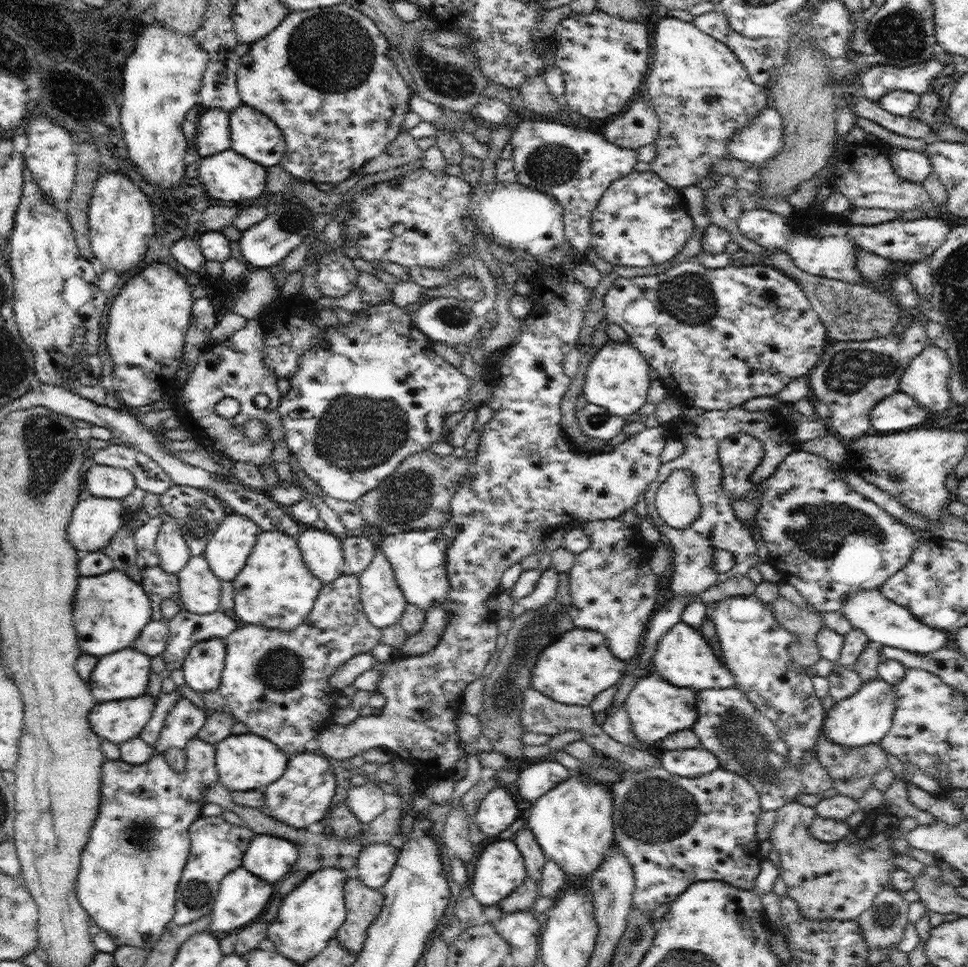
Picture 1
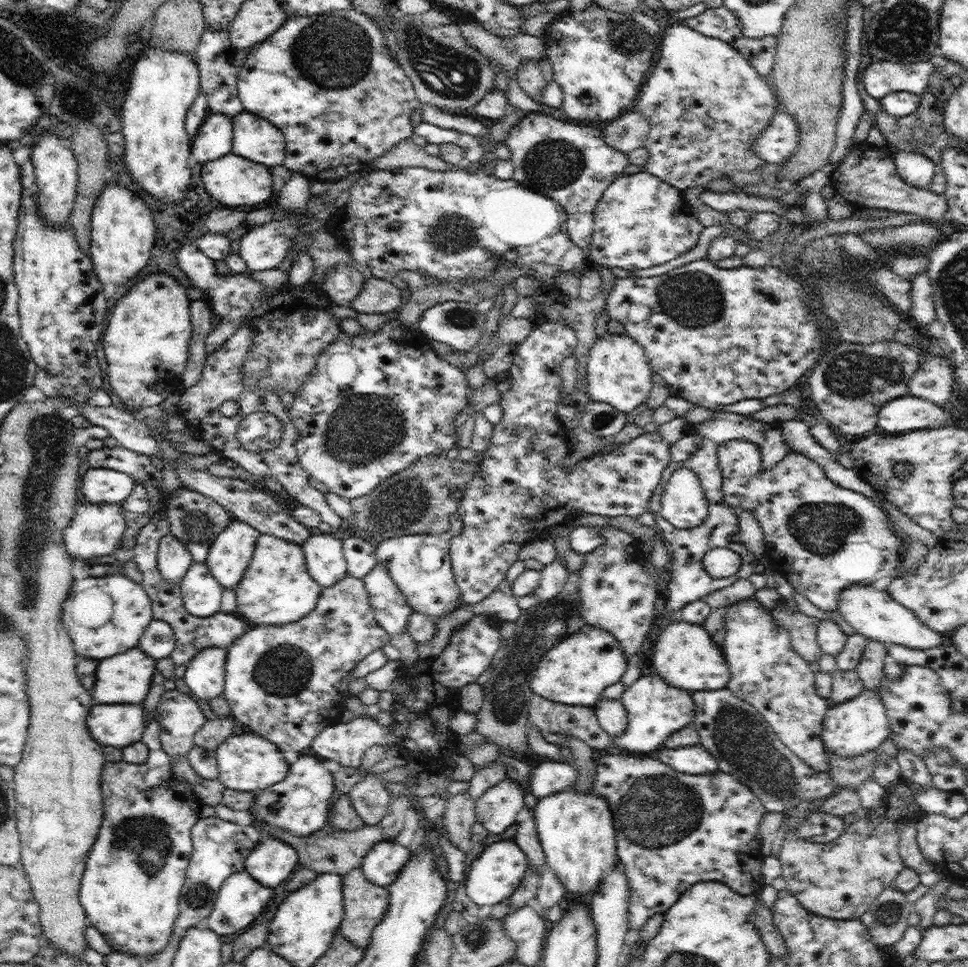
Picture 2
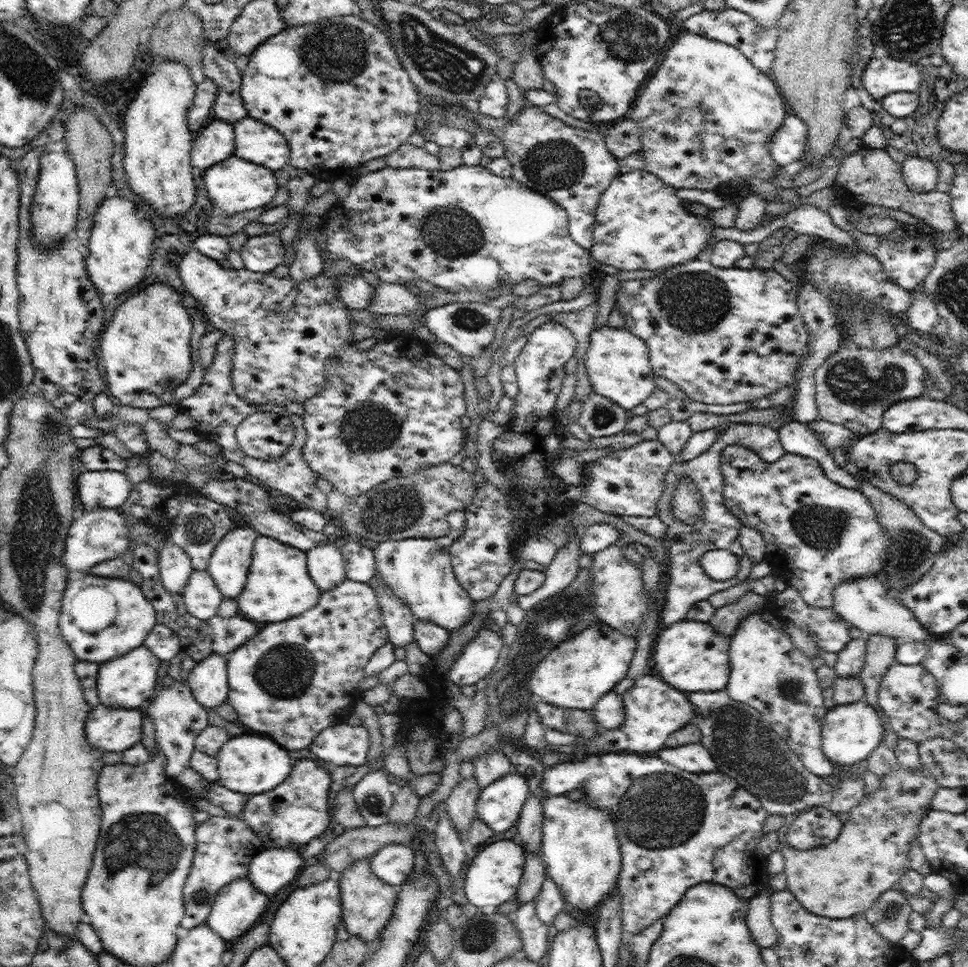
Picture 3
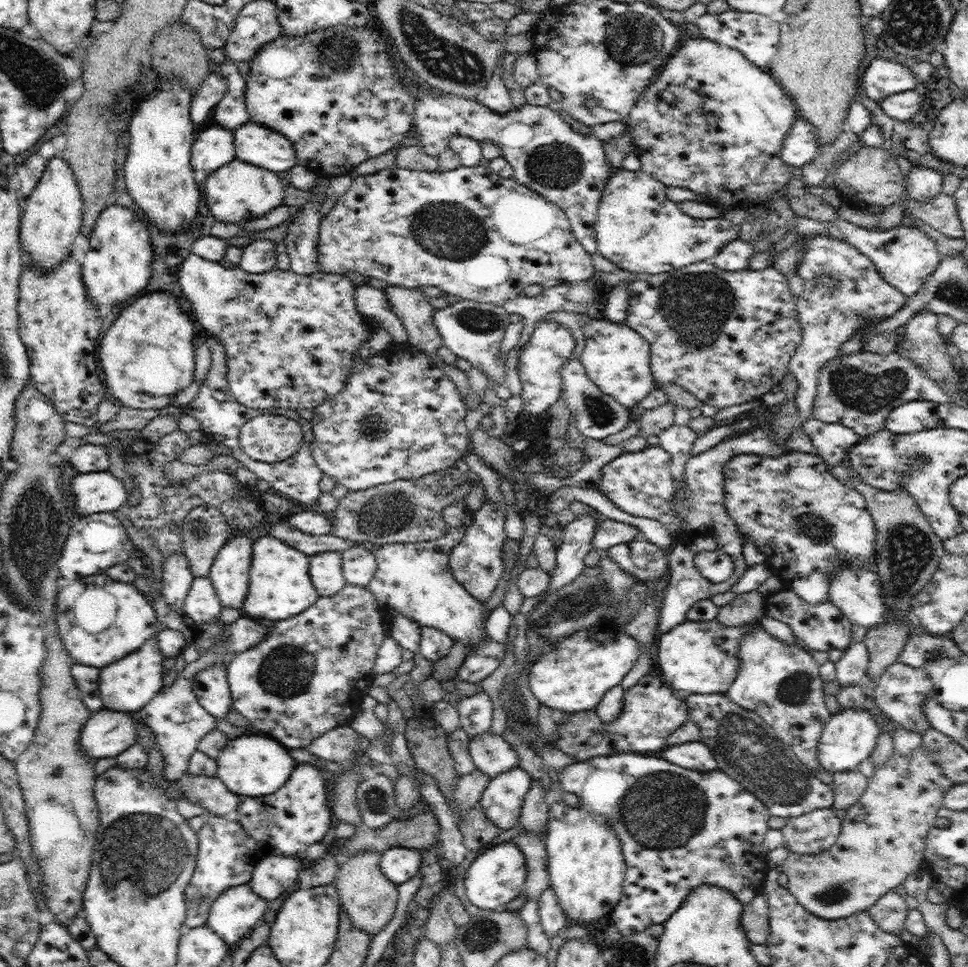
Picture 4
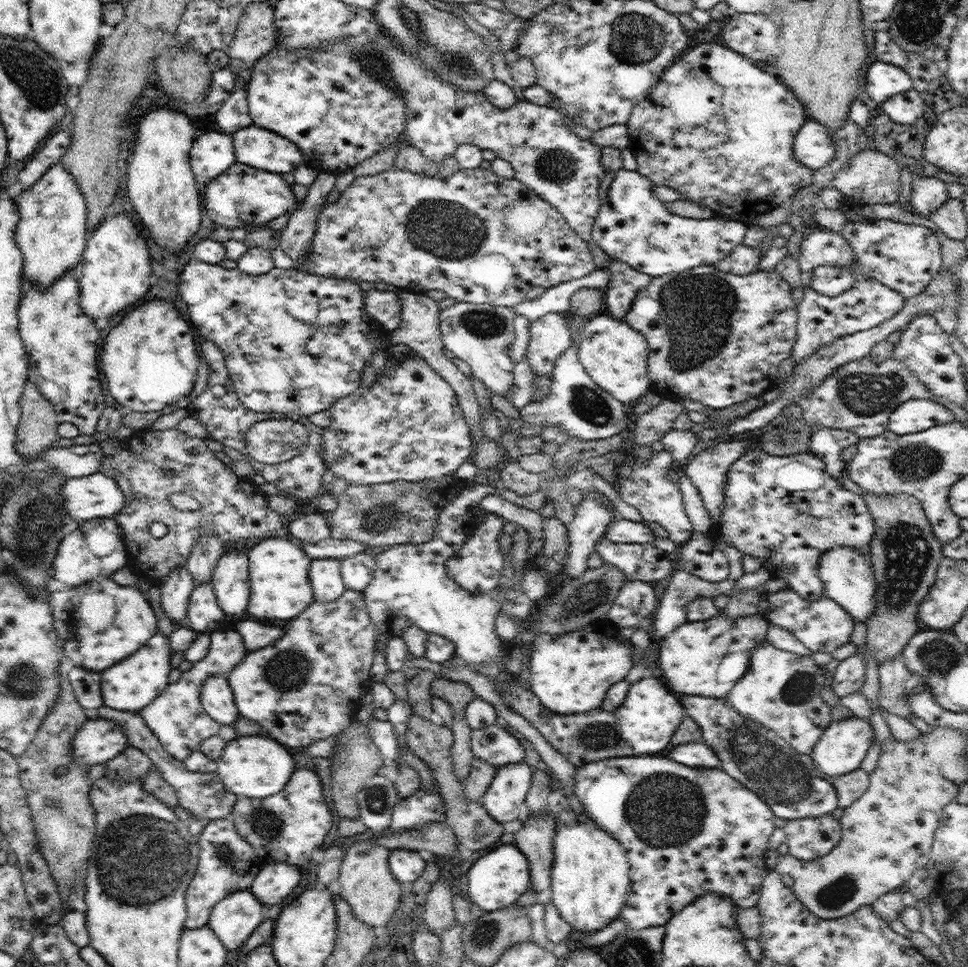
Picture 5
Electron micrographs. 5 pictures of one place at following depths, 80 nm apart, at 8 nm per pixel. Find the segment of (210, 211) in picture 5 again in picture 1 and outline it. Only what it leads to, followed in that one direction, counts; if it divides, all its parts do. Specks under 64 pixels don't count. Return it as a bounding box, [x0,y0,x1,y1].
[199,148,267,203]

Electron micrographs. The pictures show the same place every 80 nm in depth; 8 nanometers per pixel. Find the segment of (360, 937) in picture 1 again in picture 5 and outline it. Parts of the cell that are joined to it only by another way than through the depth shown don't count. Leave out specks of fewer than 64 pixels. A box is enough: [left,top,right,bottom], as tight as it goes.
[337,840,404,931]

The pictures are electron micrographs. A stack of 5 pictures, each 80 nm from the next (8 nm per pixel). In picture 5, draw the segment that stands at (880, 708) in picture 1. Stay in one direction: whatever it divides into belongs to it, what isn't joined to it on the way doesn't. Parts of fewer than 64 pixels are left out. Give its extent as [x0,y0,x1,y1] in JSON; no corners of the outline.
[811,715,874,778]

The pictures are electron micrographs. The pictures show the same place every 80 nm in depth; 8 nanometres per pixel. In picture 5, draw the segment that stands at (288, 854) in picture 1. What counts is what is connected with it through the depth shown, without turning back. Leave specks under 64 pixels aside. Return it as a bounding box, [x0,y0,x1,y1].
[250,861,302,906]

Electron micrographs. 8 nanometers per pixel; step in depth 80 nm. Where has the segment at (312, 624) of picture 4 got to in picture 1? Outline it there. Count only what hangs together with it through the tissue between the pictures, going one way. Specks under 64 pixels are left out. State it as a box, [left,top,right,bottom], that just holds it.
[218,573,381,759]

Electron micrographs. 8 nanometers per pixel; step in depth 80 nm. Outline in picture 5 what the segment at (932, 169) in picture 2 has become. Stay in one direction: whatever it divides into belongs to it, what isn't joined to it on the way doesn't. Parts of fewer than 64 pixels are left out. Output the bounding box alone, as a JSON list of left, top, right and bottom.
[911,176,948,217]

